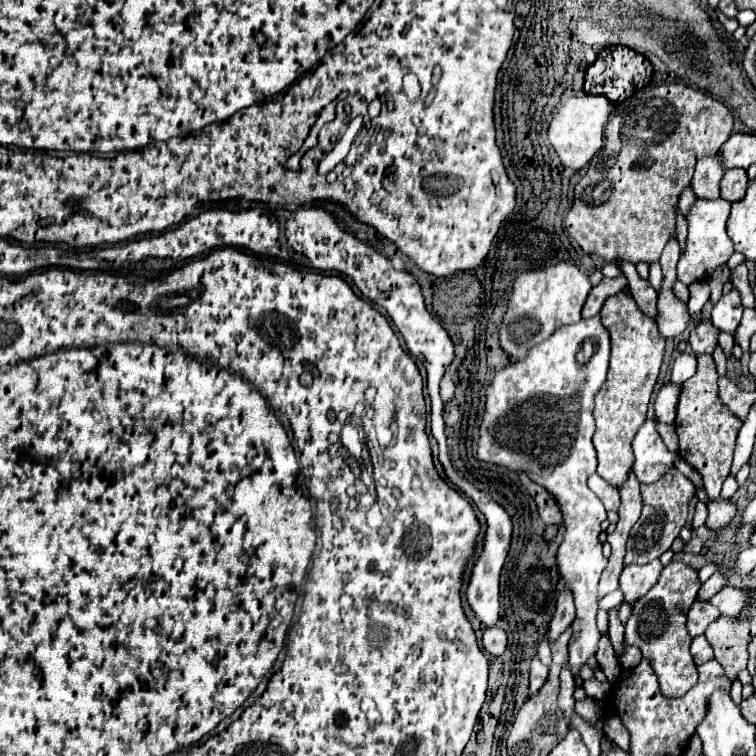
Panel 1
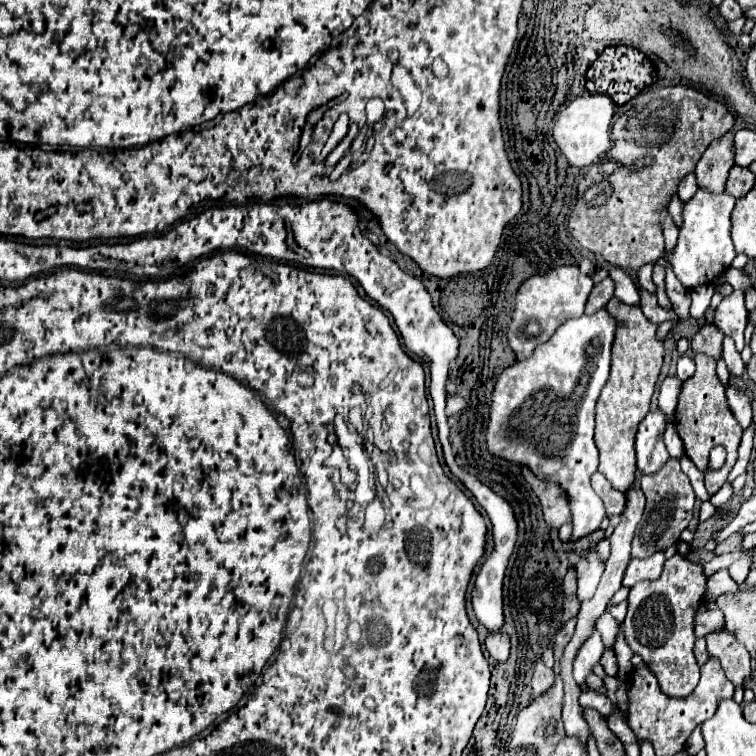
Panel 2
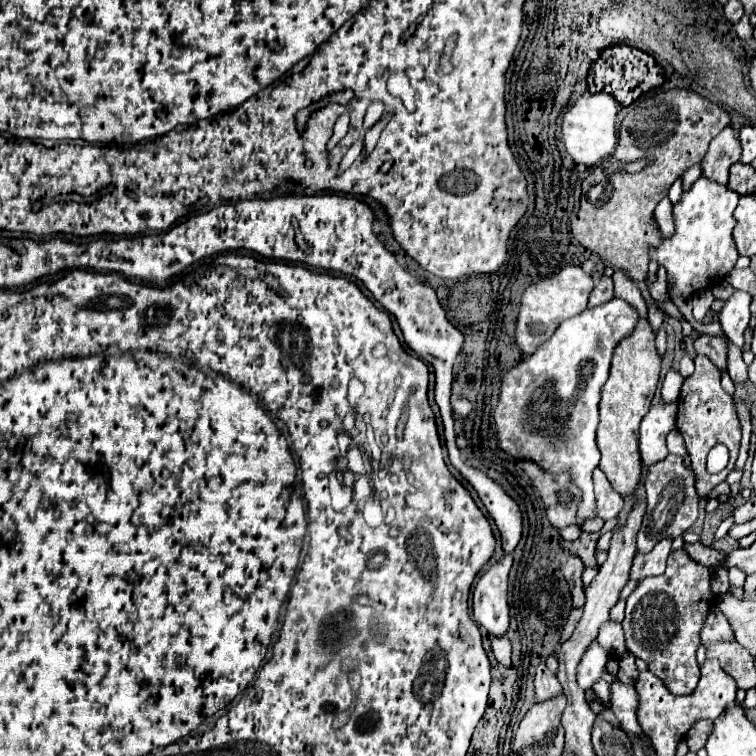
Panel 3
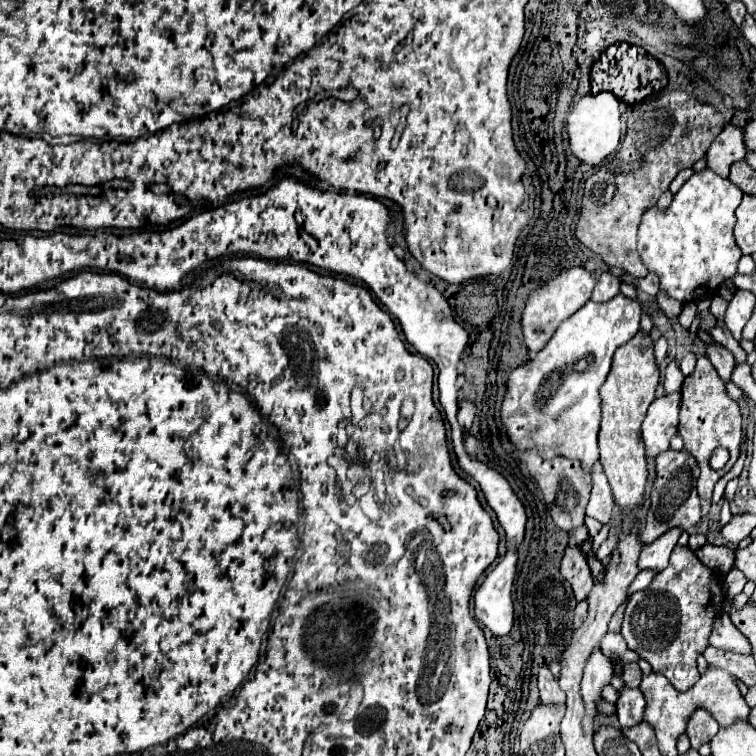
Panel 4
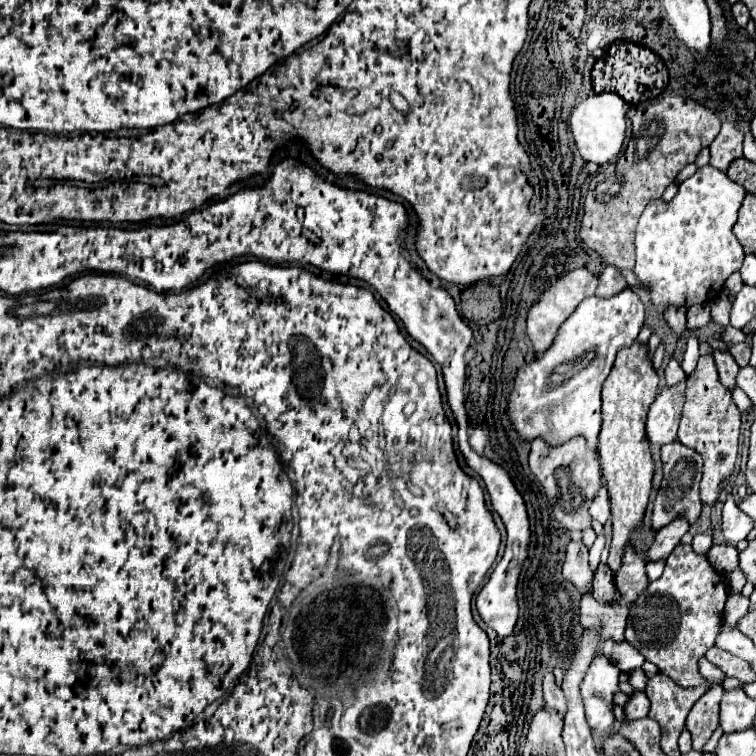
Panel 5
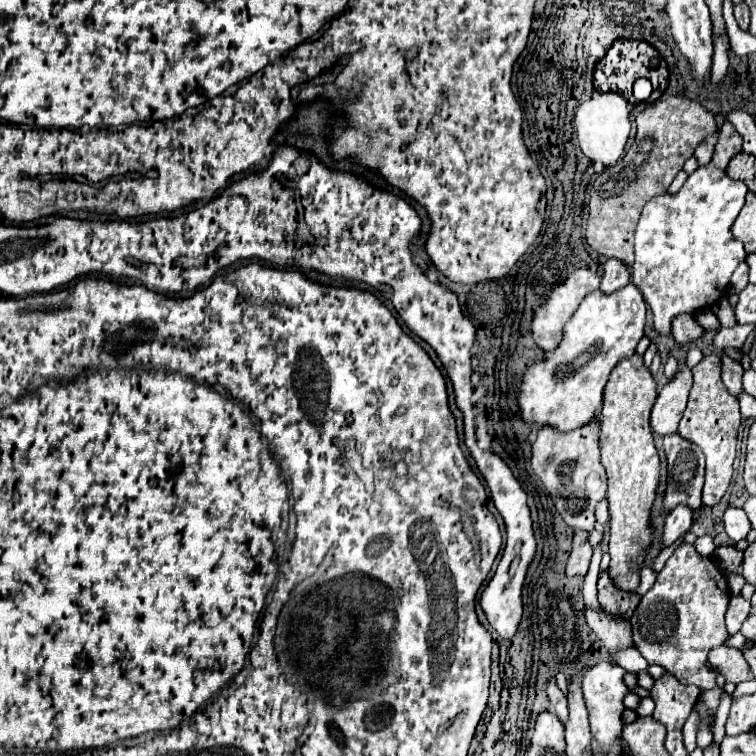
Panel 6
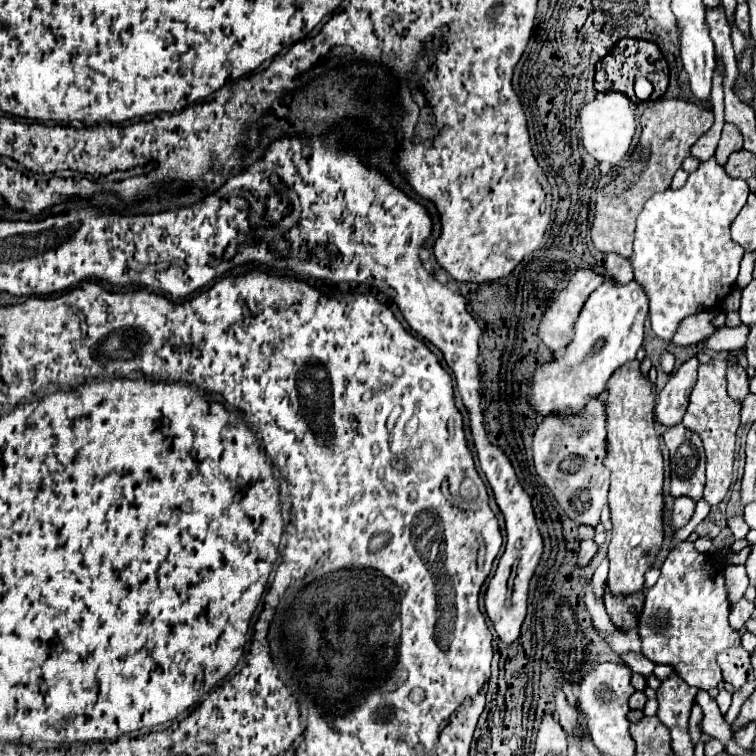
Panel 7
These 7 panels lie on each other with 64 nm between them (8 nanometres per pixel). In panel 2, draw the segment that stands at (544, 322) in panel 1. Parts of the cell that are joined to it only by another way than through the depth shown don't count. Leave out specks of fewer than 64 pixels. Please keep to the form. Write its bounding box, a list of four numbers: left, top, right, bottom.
[508,266,592,360]

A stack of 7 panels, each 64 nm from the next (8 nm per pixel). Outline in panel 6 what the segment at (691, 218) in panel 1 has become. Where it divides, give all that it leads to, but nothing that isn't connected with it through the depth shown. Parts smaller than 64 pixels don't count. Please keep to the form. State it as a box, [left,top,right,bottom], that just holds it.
[632,162,748,334]

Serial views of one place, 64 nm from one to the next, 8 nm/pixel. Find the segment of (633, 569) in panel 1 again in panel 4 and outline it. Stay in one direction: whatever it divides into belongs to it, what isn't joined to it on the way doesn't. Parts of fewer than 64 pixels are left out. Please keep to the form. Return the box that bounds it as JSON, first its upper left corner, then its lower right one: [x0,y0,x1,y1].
[640,528,682,570]

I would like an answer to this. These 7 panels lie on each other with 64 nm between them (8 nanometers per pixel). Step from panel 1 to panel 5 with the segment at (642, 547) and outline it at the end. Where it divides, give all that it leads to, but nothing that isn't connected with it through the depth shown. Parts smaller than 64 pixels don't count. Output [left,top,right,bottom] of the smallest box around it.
[652,440,702,530]

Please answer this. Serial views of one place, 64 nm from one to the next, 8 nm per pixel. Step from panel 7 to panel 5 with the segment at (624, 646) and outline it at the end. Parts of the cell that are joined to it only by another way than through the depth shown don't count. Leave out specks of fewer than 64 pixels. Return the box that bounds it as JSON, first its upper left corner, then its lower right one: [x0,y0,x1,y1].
[580,595,628,642]

